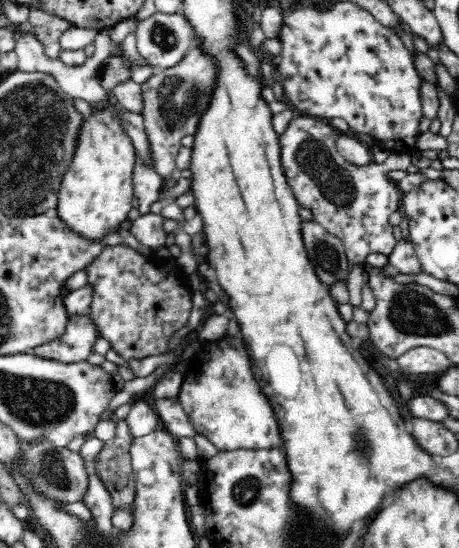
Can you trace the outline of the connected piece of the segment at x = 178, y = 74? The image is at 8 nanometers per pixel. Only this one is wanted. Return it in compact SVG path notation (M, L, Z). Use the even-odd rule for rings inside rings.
M193 46L188 49L183 59L167 69L160 69L151 79L140 84L142 108L140 116L150 147L150 158L155 171L168 181L173 177L176 160L181 153L182 139L185 135L195 135L197 124L208 108L208 103L215 85L219 65L212 54Z

